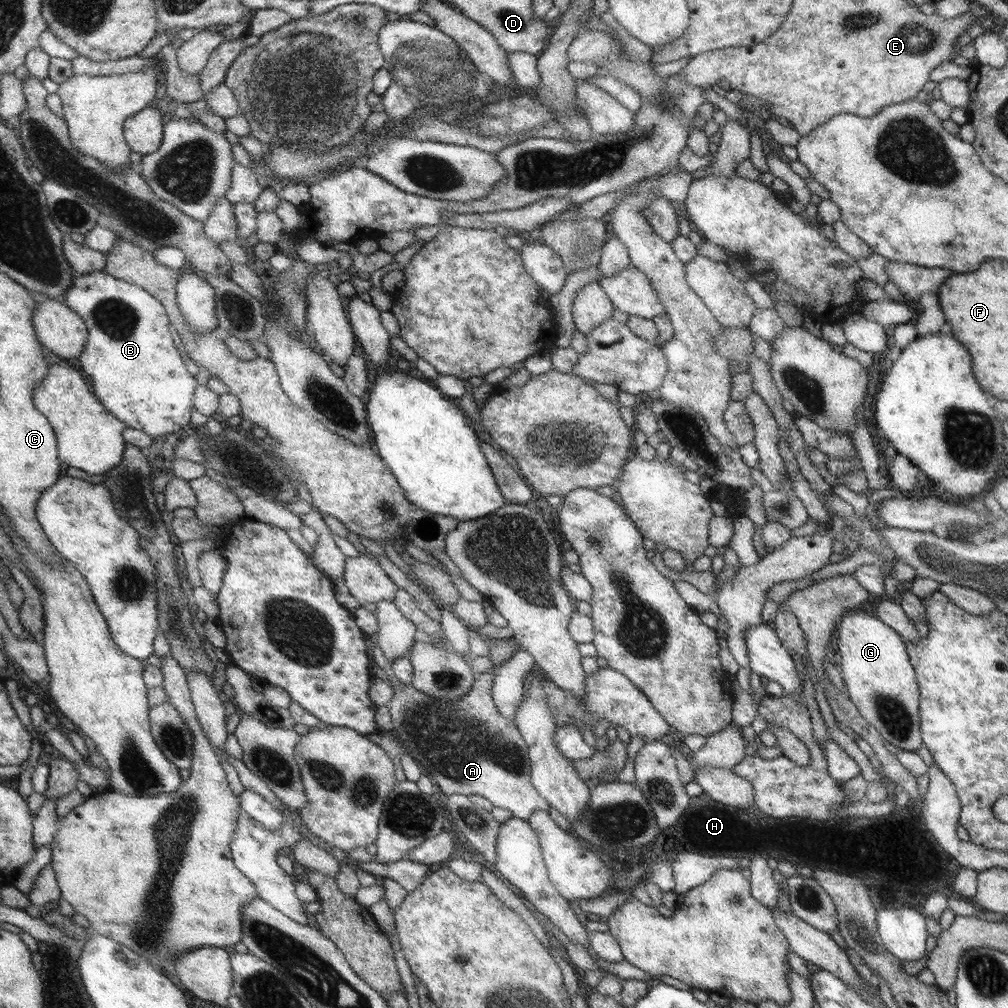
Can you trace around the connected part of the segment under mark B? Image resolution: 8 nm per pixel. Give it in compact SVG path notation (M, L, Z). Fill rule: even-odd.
M96 271L76 278L74 287L64 300L74 311L87 321L90 341L82 357L82 371L93 385L104 405L120 417L129 428L148 434L151 438L161 438L182 429L190 422L190 406L195 398L196 380L184 366L184 360L176 348L176 340L170 334L170 322L161 301L156 300L146 289L127 280L112 275L108 271Z

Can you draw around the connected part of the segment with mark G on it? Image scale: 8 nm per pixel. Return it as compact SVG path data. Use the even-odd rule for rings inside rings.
M866 612L845 614L839 621L839 649L834 653L840 664L846 693L855 704L862 718L866 719L881 734L885 742L898 749L917 752L920 740L919 684L912 668L907 645L903 637L880 620Z

